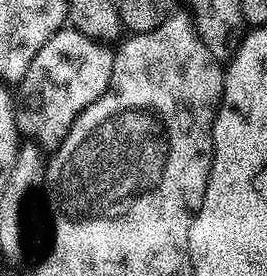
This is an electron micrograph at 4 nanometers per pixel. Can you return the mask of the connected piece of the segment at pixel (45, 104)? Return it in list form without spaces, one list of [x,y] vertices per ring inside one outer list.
[[[68,25],[56,31],[35,53],[35,61],[19,81],[19,119],[38,144],[56,149],[67,137],[71,125],[107,89],[111,81],[113,51],[108,46]]]

